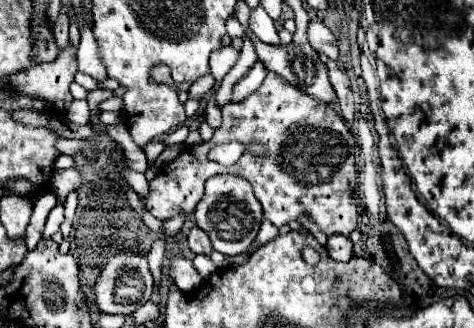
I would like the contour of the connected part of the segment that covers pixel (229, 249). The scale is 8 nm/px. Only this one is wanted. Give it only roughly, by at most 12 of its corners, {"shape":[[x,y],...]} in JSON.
{"shape":[[245,178],[207,180],[195,222],[217,252],[247,252],[263,220]]}

